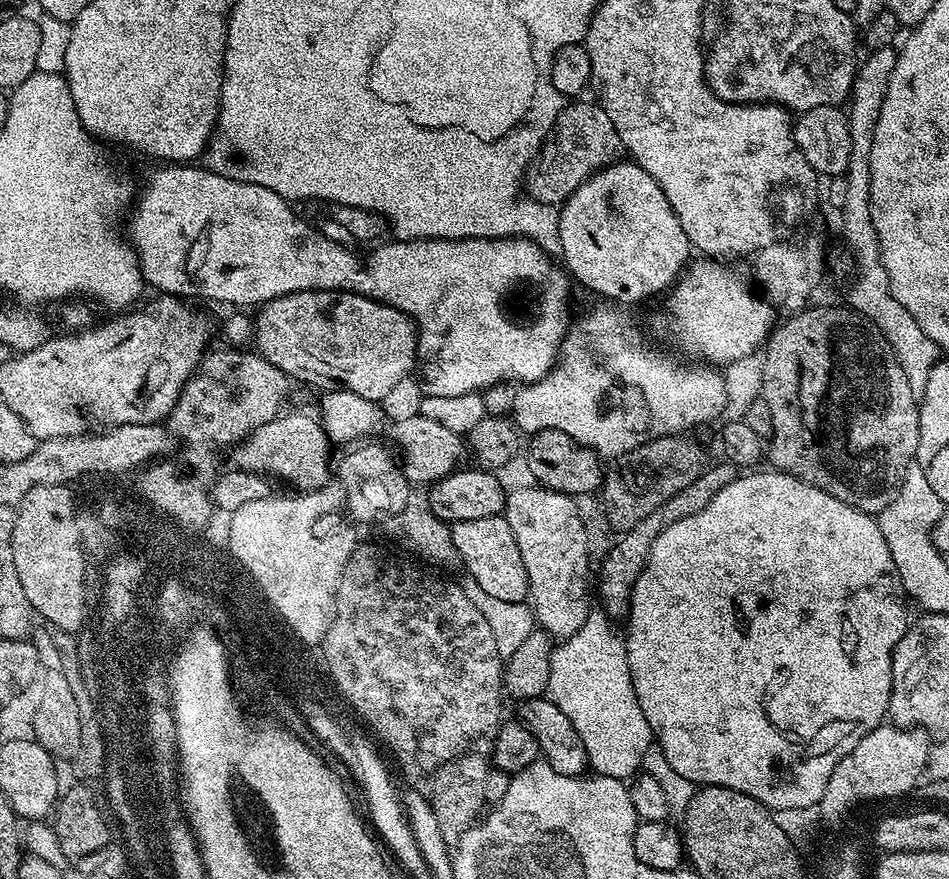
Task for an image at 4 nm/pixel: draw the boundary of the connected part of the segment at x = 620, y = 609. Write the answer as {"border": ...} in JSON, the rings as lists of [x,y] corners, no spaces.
{"border":[[[705,467],[701,476],[694,478],[694,482],[690,482],[690,486],[678,490],[678,494],[674,494],[674,498],[662,502],[662,506],[658,506],[658,510],[654,510],[654,514],[646,514],[646,518],[642,518],[642,522],[634,522],[634,526],[630,526],[615,537],[617,539],[616,545],[605,554],[600,566],[600,580],[596,582],[597,595],[599,592],[600,598],[604,602],[603,611],[609,617],[627,617],[628,609],[632,606],[632,591],[646,566],[648,555],[658,538],[658,534],[662,534],[662,530],[674,526],[674,522],[678,522],[682,518],[690,518],[694,514],[706,510],[706,506],[710,506],[714,494],[718,494],[718,490],[722,490],[737,478],[738,472],[735,467],[712,467]]]}

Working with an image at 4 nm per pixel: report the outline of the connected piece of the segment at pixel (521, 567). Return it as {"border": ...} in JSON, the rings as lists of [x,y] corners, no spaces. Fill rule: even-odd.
{"border":[[[503,515],[490,518],[458,520],[452,524],[452,537],[459,563],[464,563],[463,571],[486,590],[486,594],[499,598],[502,602],[525,603],[529,599],[526,566],[522,551],[515,540],[514,530]]]}

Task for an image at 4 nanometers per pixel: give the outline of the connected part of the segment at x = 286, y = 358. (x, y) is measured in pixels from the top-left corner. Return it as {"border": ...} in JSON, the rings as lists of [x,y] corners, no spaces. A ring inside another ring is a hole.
{"border":[[[295,292],[280,296],[277,300],[270,300],[259,309],[260,313],[254,316],[254,348],[261,356],[264,356],[273,364],[278,366],[278,370],[285,372],[293,381],[301,380],[304,384],[313,384],[321,390],[340,389],[342,391],[352,391],[362,398],[381,402],[386,398],[386,394],[394,392],[395,387],[413,375],[417,367],[416,341],[418,333],[416,331],[416,321],[411,316],[407,316],[402,310],[398,310],[389,304],[383,304],[377,300],[371,300],[365,296],[358,295],[357,292]]]}

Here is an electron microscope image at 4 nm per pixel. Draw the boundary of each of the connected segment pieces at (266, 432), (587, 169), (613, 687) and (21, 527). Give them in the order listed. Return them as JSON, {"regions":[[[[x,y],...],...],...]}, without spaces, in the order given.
{"regions":[[[[300,412],[281,414],[276,419],[258,426],[249,435],[243,437],[232,448],[234,462],[248,467],[260,476],[285,480],[293,484],[293,489],[314,492],[329,483],[328,480],[328,446],[330,439],[321,421],[314,415],[303,416]]],[[[576,100],[565,105],[556,119],[552,136],[525,172],[525,192],[543,205],[563,205],[578,186],[621,155],[622,145],[618,130],[614,130],[614,122],[610,122],[610,116],[599,103],[586,101]]],[[[592,610],[585,625],[553,651],[546,692],[548,698],[570,719],[576,732],[580,734],[591,769],[601,776],[628,782],[643,769],[640,767],[644,764],[644,755],[647,754],[648,747],[653,747],[654,737],[650,722],[646,722],[646,714],[642,714],[642,706],[638,706],[638,694],[634,694],[625,637],[621,633],[619,636],[612,629],[611,623],[613,621],[603,611]]],[[[35,484],[22,498],[20,507],[16,509],[16,521],[12,531],[12,549],[14,550],[14,570],[18,570],[18,582],[22,582],[22,590],[26,590],[26,598],[30,602],[33,613],[44,620],[49,620],[53,627],[63,629],[65,627],[74,628],[79,624],[82,615],[82,587],[81,587],[81,560],[77,555],[75,539],[82,536],[82,529],[76,525],[76,500],[72,497],[73,489],[66,484]]]]}

